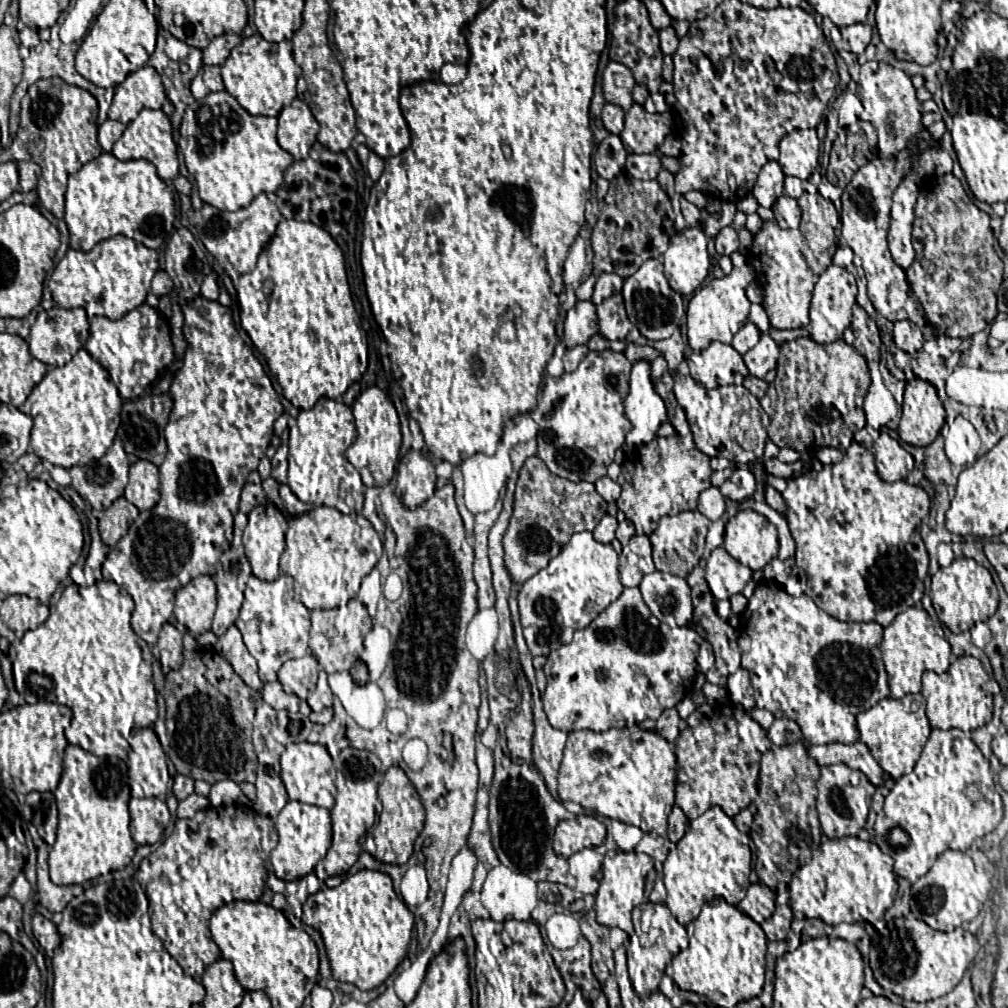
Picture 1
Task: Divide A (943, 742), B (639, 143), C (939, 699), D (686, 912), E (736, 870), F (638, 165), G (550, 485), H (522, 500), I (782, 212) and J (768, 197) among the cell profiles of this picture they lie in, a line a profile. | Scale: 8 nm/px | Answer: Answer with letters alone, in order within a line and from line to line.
A
B
C
D E
F
G H
I
J

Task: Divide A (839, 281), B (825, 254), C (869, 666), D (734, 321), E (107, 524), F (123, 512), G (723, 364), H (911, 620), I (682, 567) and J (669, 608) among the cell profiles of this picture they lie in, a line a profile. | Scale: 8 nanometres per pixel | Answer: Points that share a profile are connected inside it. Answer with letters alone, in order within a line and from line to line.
A
B
C
D
E F
G
H
I
J

